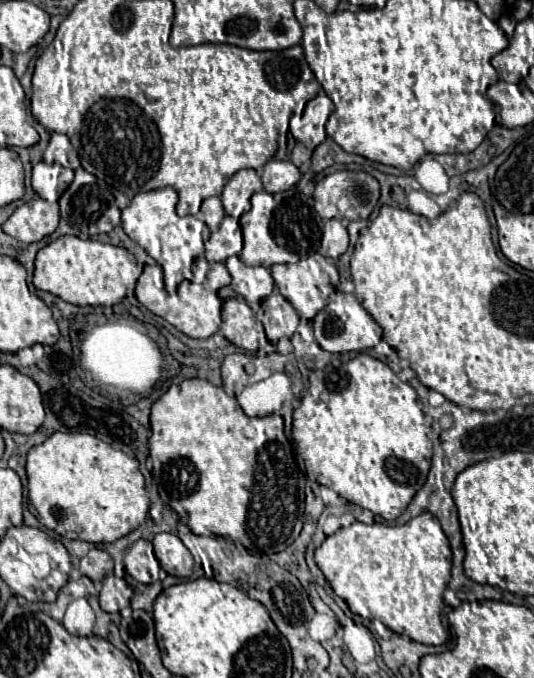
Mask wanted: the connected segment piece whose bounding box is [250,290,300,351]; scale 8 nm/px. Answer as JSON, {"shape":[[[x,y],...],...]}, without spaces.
{"shape":[[[274,290],[270,296],[266,296],[266,298],[264,298],[264,302],[258,302],[258,304],[255,304],[255,307],[250,306],[250,308],[252,308],[256,319],[263,325],[266,337],[275,346],[275,351],[278,340],[280,340],[280,338],[284,338],[284,336],[286,336],[286,338],[292,338],[292,334],[296,332],[296,326],[298,326],[298,322],[300,322],[300,318],[298,318],[296,310],[294,310],[294,308],[286,302],[286,298],[284,298],[280,292],[276,292],[276,290]]]}

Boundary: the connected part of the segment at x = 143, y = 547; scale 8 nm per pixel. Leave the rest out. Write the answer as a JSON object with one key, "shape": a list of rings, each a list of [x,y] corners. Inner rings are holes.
{"shape":[[[136,540],[130,546],[124,556],[124,566],[136,582],[144,585],[161,582],[167,576],[156,560],[152,542],[148,540]]]}

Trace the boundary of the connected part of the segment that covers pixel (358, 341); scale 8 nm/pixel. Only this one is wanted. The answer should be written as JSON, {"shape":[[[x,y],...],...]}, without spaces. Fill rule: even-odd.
{"shape":[[[344,292],[330,294],[326,308],[314,318],[314,334],[320,348],[328,352],[338,352],[338,354],[374,348],[382,340],[382,328],[362,308],[362,304],[356,300],[354,294],[344,294]]]}

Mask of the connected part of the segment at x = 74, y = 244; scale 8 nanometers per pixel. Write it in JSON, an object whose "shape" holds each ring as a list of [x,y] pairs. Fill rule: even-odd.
{"shape":[[[60,236],[36,254],[32,282],[36,290],[50,292],[76,306],[114,306],[126,298],[128,288],[136,284],[140,274],[142,266],[126,248],[96,240],[80,240],[76,236]]]}

